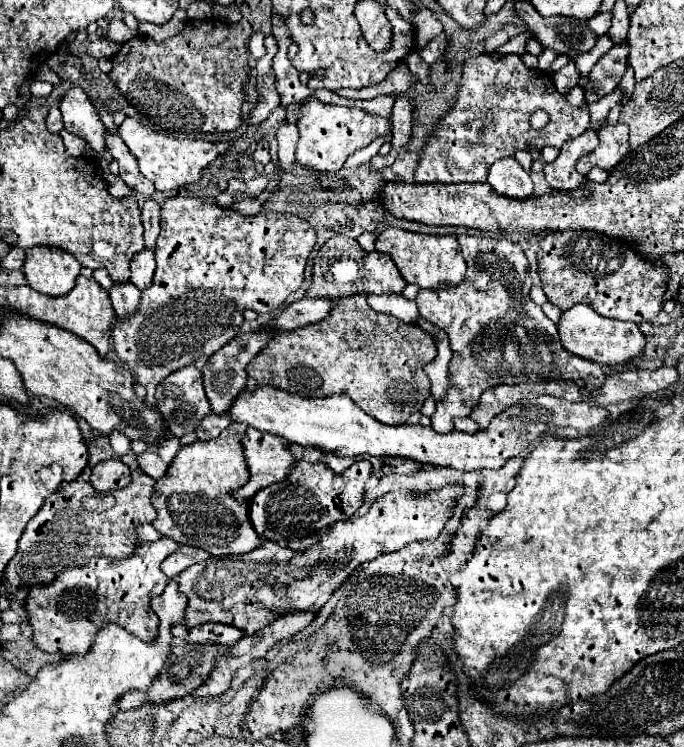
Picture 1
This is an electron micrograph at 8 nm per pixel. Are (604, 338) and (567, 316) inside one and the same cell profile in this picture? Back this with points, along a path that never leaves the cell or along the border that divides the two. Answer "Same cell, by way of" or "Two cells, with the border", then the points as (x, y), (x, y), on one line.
Same cell, by way of (582, 338)

